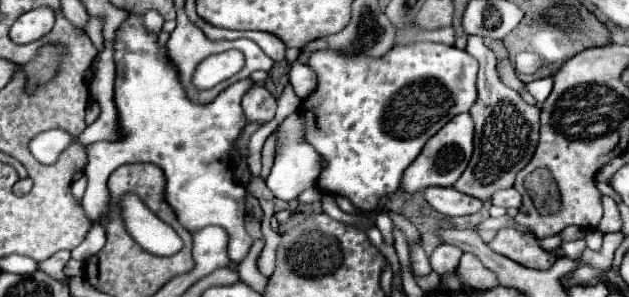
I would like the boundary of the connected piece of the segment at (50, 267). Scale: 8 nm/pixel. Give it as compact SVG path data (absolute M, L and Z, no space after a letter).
M58 251L56 255L52 255L52 257L48 257L46 261L40 261L38 263L38 267L44 271L44 273L48 273L48 275L52 275L52 277L56 277L56 279L64 279L64 265L68 263L68 259L70 259L70 251Z

